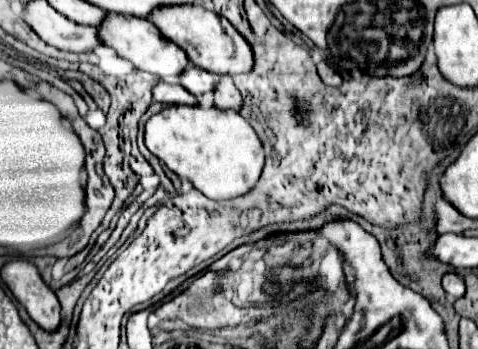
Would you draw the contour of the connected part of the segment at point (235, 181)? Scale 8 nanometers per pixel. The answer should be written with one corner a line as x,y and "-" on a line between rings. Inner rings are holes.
167,106
147,120
145,146
159,160
163,160
169,170
173,170
179,178
183,176
185,180
189,180
199,192
203,192
203,196
211,200
233,200
253,190
257,186
257,180
261,178
265,164
263,146
249,122
237,112
221,112
217,108
203,110
201,106

